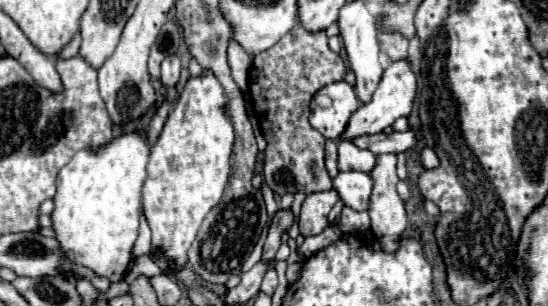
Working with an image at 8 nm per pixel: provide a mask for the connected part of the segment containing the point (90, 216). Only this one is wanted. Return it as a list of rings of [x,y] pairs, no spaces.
[[[142,133],[120,135],[96,151],[80,151],[60,169],[56,179],[52,229],[64,259],[88,267],[110,283],[122,281],[132,261],[142,209],[142,183],[150,147]]]

